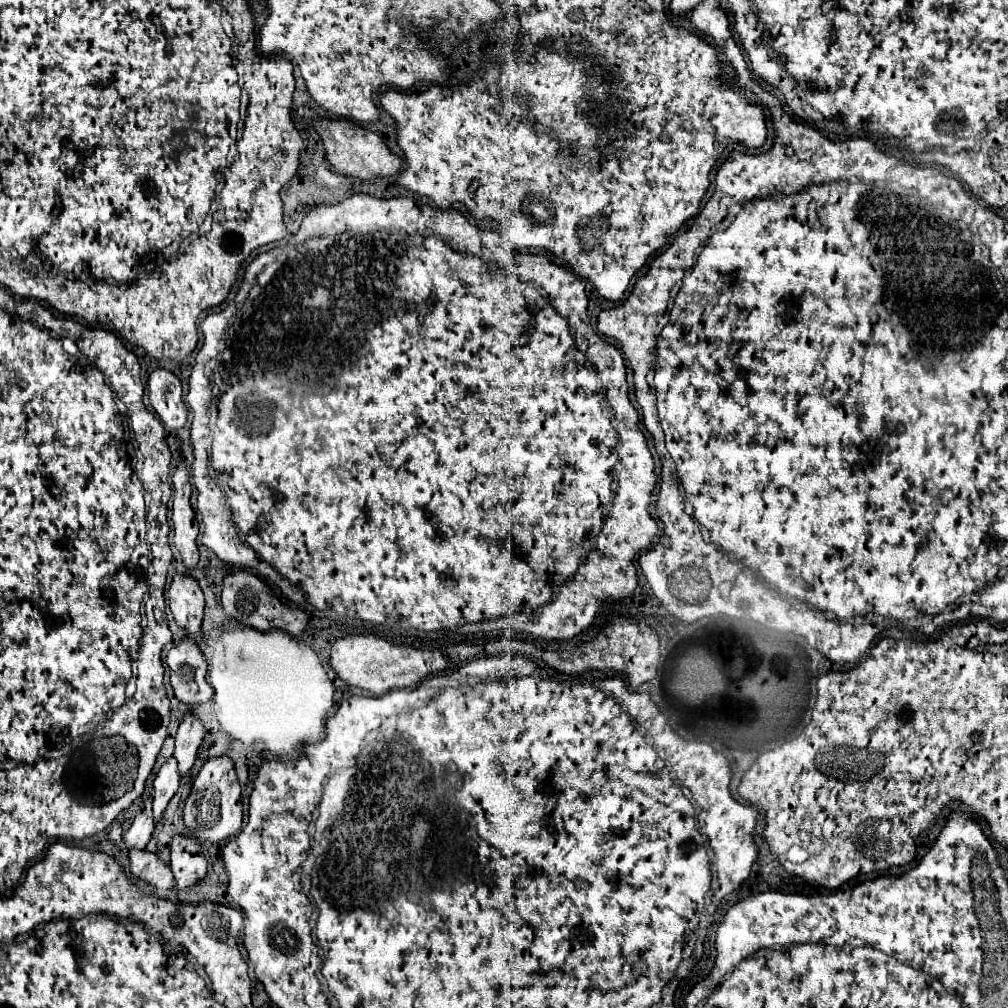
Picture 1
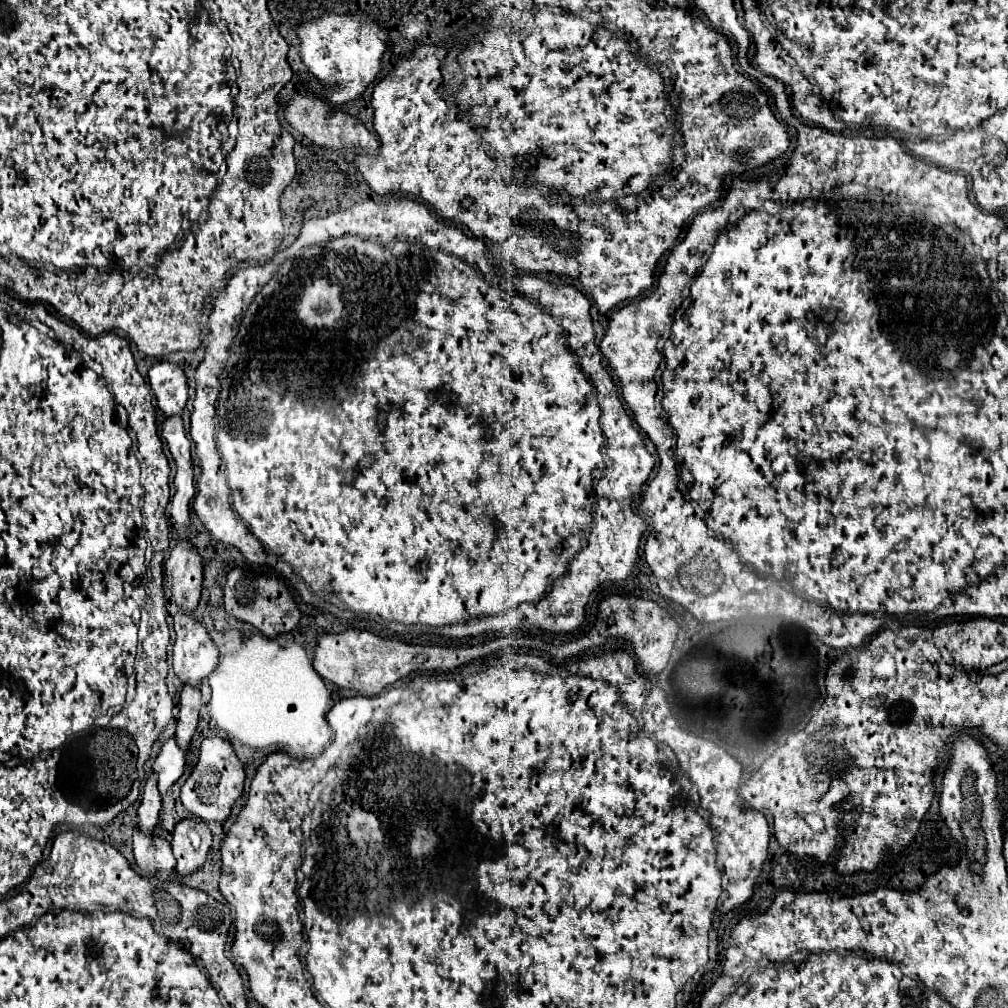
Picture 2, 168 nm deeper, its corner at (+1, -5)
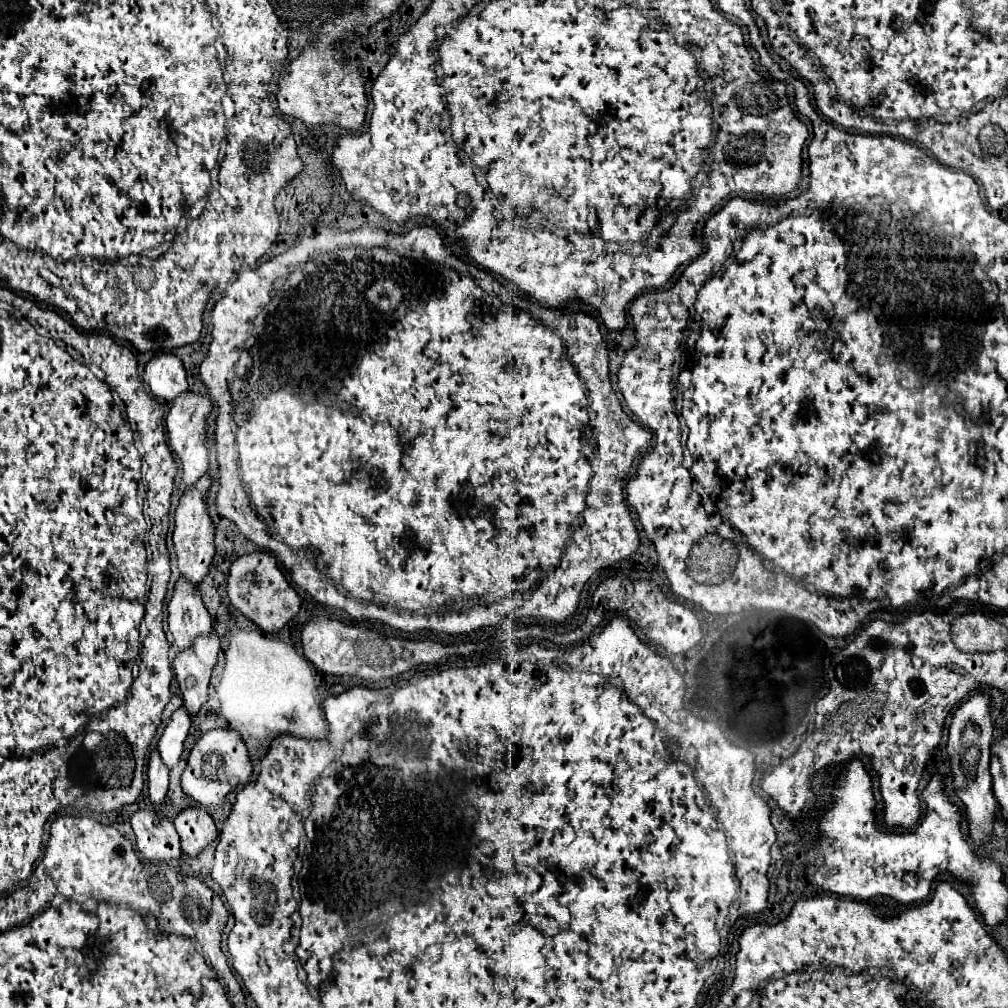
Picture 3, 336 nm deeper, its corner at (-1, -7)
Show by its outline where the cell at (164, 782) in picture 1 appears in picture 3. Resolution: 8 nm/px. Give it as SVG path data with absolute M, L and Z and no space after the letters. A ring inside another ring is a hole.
M184 706L180 710L176 710L170 718L170 722L166 724L166 730L158 742L158 752L160 758L164 760L166 768L174 768L180 762L180 756L184 752L184 740L188 736L190 730L190 716L186 714Z

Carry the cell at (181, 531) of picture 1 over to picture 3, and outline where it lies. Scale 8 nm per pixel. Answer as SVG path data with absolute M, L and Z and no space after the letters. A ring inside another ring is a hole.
M186 392L172 402L172 408L166 416L170 448L182 462L180 482L186 490L192 488L208 472L208 450L204 448L204 428L206 428L206 416L210 414L210 408L212 408L212 402L208 398L196 392Z

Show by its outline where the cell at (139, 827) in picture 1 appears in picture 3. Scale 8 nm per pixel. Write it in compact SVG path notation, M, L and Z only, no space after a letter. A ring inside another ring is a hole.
M158 750L150 754L148 760L148 798L154 806L158 806L168 790L168 768L162 764Z

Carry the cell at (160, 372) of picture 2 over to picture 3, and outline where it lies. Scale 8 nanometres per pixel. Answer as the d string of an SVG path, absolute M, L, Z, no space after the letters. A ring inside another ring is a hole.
M160 354L152 358L146 364L142 378L148 384L152 396L158 400L172 402L176 396L188 392L186 370L174 354Z

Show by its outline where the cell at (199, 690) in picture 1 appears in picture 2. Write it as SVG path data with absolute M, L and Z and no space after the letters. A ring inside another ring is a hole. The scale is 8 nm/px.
M190 614L174 616L176 640L172 648L172 666L182 682L198 686L218 664L218 648L212 642L206 626Z

